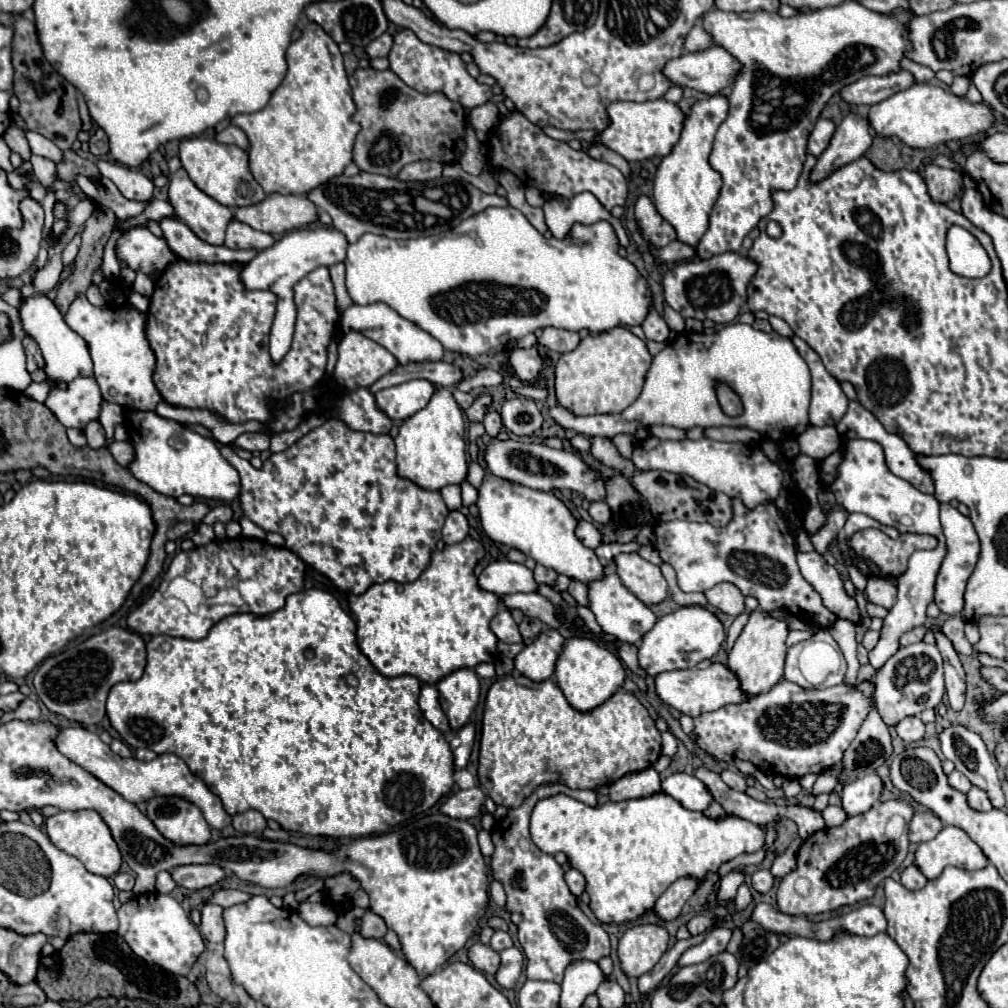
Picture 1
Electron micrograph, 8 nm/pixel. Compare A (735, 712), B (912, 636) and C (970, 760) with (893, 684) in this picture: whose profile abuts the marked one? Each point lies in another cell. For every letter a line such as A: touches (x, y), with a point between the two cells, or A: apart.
A: touches (872, 693)
B: touches (910, 644)
C: apart

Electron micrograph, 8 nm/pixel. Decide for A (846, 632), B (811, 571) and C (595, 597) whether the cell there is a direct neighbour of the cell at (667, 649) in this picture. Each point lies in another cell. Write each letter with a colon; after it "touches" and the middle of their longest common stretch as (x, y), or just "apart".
A: apart
B: apart
C: touches (647, 631)

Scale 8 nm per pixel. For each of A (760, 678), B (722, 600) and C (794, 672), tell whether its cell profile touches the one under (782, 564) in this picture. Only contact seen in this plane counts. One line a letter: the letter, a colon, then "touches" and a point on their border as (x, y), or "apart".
A: touches (764, 609)
B: touches (730, 583)
C: touches (823, 627)

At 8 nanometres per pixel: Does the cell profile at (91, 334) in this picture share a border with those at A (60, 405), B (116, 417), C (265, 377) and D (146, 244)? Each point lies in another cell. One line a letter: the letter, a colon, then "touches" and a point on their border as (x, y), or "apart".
A: touches (98, 387)
B: touches (114, 403)
C: touches (154, 357)
D: apart

